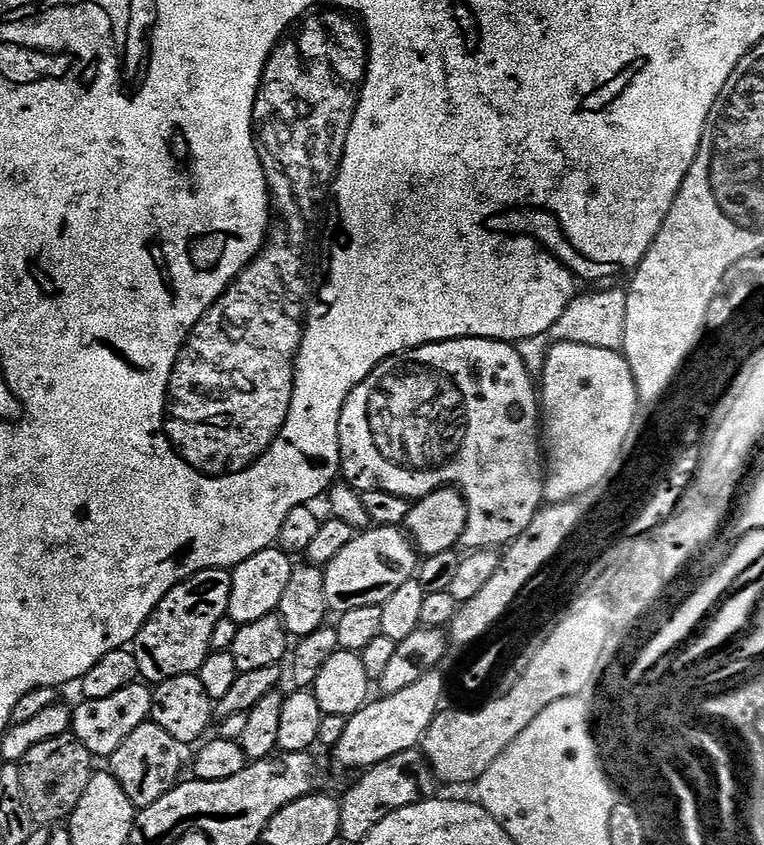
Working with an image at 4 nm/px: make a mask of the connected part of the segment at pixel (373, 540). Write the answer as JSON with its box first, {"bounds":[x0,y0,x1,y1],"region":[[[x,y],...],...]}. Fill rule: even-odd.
{"bounds":[324,526,418,613],"region":[[[373,526],[356,534],[324,568],[326,602],[333,613],[361,606],[380,606],[418,572],[418,553],[407,531],[396,526]]]}

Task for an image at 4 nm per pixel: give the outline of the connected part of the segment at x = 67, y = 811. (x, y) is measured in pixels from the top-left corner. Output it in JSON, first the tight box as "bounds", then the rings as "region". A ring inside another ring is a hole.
{"bounds":[19,734,94,826],"region":[[[71,734],[50,738],[46,742],[38,742],[38,746],[34,746],[34,750],[30,750],[30,754],[26,754],[26,758],[19,761],[24,801],[28,807],[28,813],[32,815],[37,825],[56,826],[67,821],[72,811],[78,806],[78,802],[82,802],[82,794],[86,794],[86,786],[94,771],[92,763],[94,763],[92,752],[86,750],[86,746],[82,746],[79,738]]]}

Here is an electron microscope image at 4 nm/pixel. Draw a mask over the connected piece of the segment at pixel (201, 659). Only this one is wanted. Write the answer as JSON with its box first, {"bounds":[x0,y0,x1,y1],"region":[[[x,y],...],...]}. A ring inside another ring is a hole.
{"bounds":[133,568,232,686],"region":[[[207,568],[176,584],[133,640],[141,679],[157,686],[168,679],[199,673],[212,652],[214,628],[227,615],[232,589],[231,571],[224,568]]]}

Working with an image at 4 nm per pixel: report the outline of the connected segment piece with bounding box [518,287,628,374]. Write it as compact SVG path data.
M623 287L604 288L601 292L581 291L570 302L570 306L566 306L562 318L558 318L558 322L554 322L554 326L550 326L546 335L519 341L520 357L526 362L528 371L533 374L543 373L544 360L548 357L550 341L552 344L585 344L620 352L626 338L627 301L628 293Z

